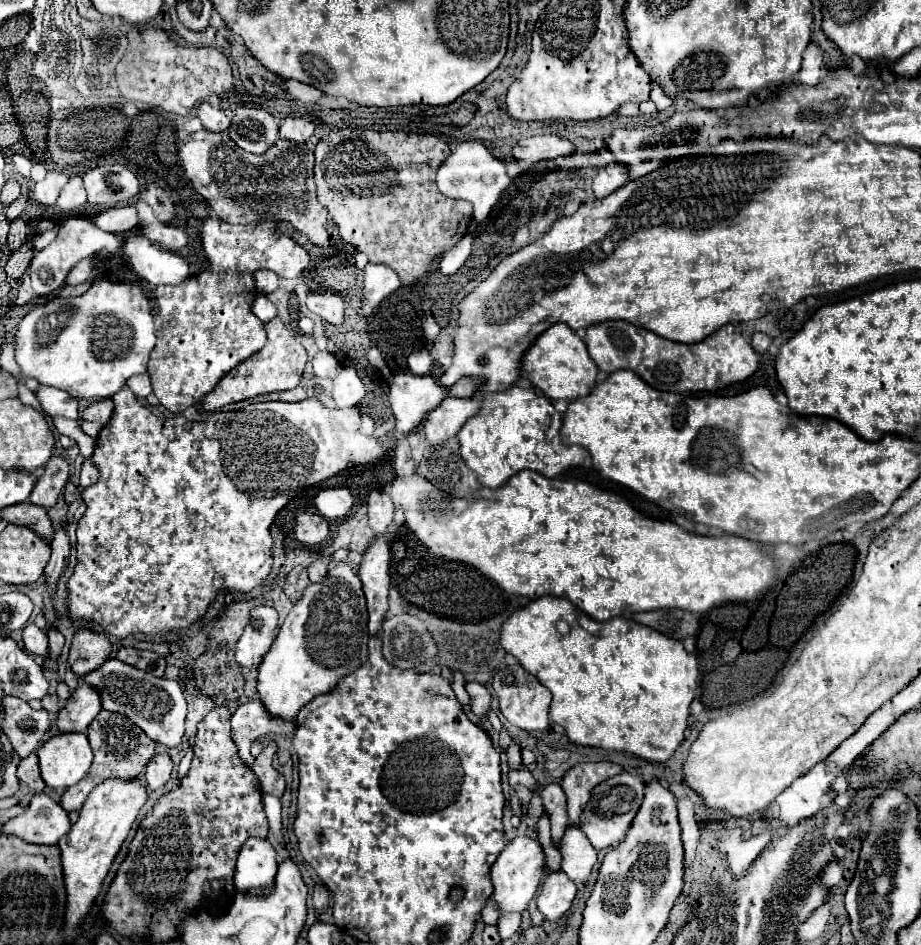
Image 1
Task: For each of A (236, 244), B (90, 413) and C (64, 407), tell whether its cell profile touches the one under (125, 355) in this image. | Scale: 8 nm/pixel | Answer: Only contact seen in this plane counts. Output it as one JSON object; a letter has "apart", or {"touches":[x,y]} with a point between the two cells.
{"A":{"touches":[153,346]},"B":{"touches":[103,398]},"C":{"touches":[60,389]}}

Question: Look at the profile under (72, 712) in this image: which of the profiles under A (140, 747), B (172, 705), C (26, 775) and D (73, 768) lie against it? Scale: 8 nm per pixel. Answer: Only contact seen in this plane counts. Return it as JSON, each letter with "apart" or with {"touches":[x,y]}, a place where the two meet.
{"A":{"touches":[92,719]},"B":{"touches":[95,689]},"C":"apart","D":{"touches":[73,731]}}

